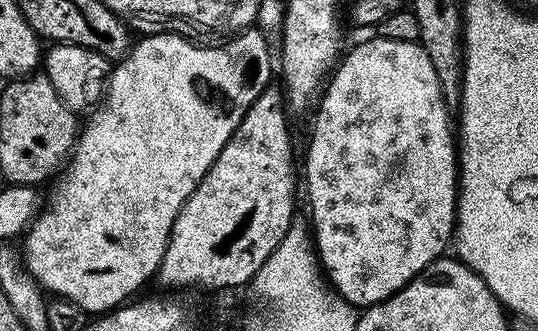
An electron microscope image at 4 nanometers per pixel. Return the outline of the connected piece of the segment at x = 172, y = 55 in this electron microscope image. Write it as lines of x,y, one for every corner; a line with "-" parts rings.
156,30
139,38
143,40
136,39
126,56
110,69
105,81
105,95
98,107
86,117
86,119
88,118
87,125
84,128
82,125
74,149
66,161
61,175
54,181
54,184
56,183
55,193
48,200
46,197
45,207
31,221
22,237
22,240
24,239
23,244
21,243
22,261
26,265
28,274
36,280
44,293
52,292
50,294
52,297
71,300
89,314
106,314
120,307
124,302
130,301
136,295
134,292
150,276
152,279
158,273
161,262
165,258
173,222
177,218
181,206
193,194
193,190
201,182
201,178
205,178
205,174
213,166
213,162
217,162
217,154
221,154
225,142
229,142
233,130
237,130
237,126
249,110
249,106
253,106
253,102
257,102
257,98
262,92
268,91
270,84
267,83
271,80
271,48
267,45
266,38
255,31
240,32
234,38
220,43
223,44
220,48
202,48
199,45
202,43
192,42
186,36
178,36
176,32

